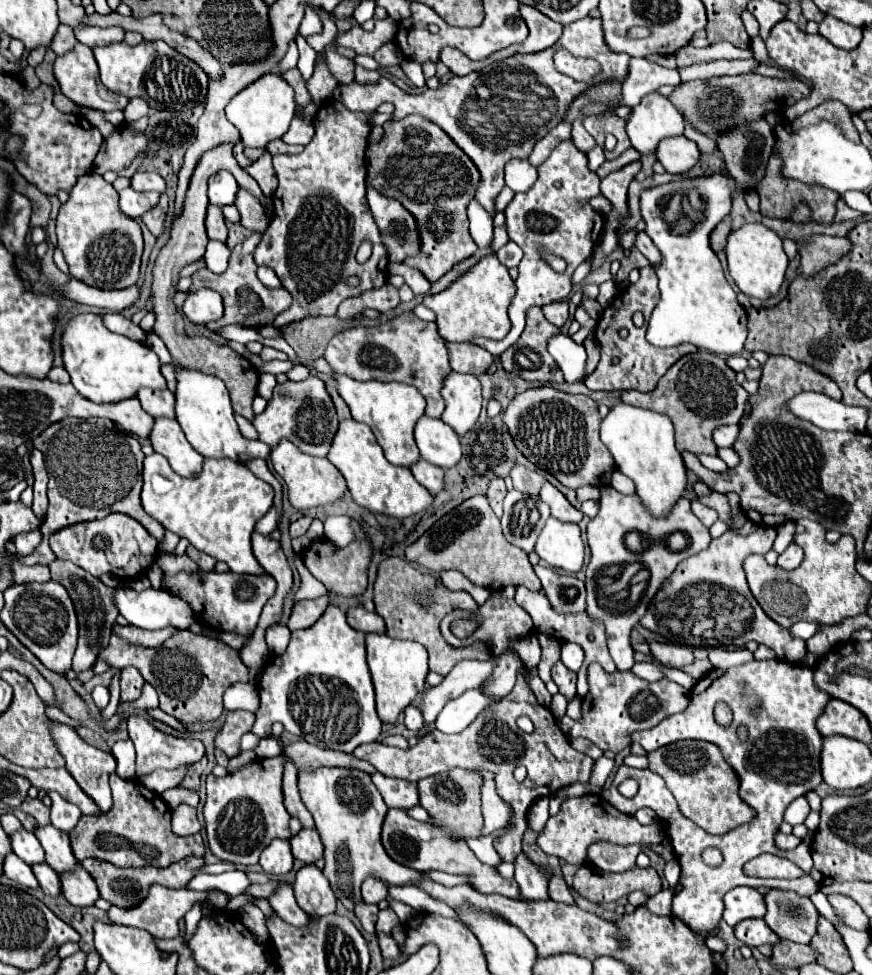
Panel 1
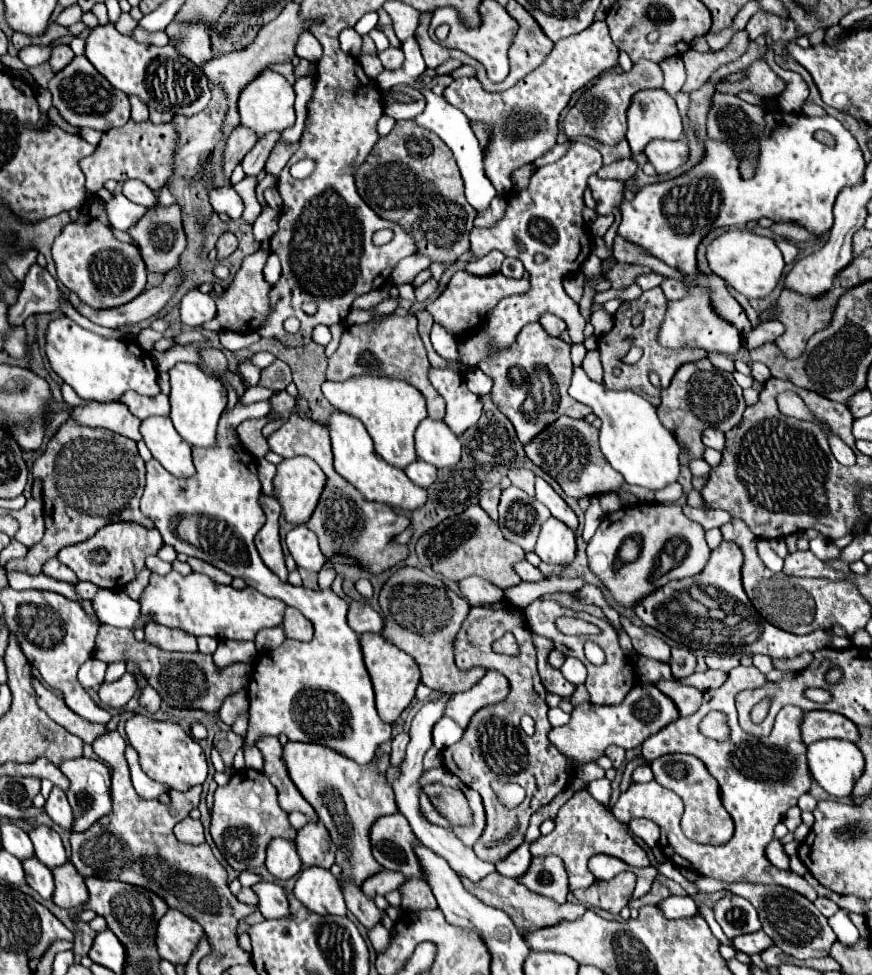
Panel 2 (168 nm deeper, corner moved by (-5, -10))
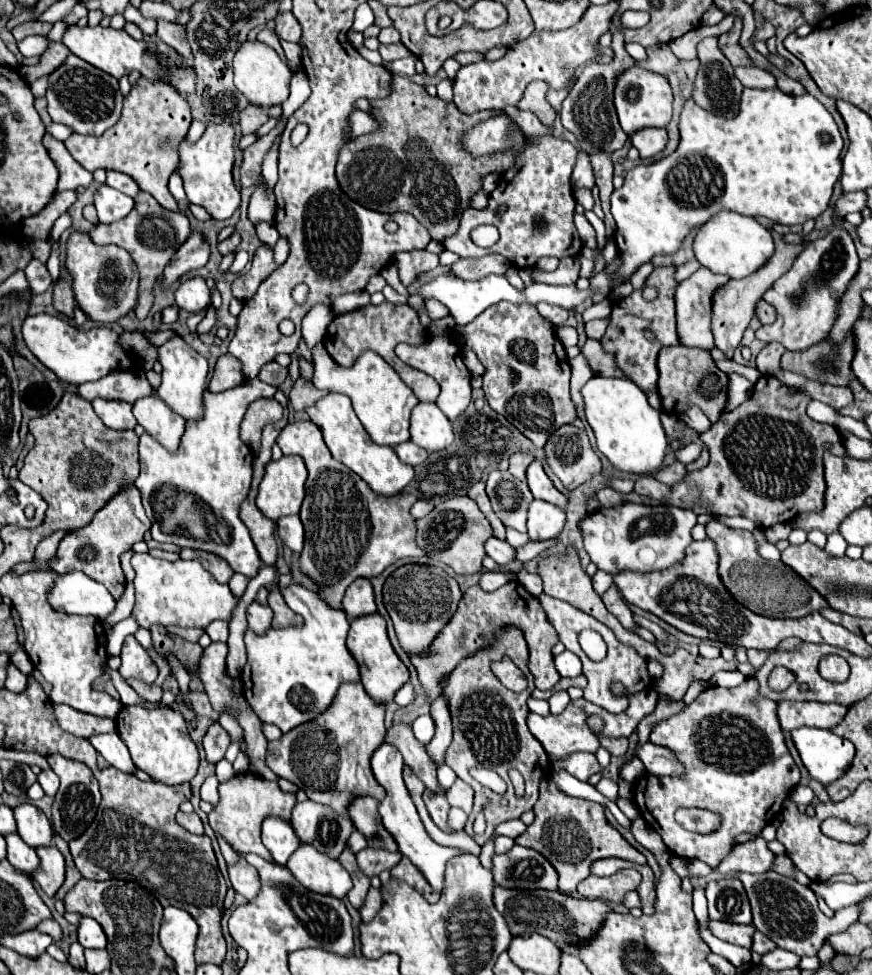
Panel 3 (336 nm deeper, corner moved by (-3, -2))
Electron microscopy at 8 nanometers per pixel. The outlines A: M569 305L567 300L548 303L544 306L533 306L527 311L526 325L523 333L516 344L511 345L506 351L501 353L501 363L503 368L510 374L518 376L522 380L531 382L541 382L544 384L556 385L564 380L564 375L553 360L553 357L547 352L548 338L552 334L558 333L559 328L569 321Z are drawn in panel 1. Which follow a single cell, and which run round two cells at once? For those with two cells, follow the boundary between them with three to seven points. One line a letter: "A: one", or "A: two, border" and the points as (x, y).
A: two, border (542, 306), (542, 314), (558, 328)

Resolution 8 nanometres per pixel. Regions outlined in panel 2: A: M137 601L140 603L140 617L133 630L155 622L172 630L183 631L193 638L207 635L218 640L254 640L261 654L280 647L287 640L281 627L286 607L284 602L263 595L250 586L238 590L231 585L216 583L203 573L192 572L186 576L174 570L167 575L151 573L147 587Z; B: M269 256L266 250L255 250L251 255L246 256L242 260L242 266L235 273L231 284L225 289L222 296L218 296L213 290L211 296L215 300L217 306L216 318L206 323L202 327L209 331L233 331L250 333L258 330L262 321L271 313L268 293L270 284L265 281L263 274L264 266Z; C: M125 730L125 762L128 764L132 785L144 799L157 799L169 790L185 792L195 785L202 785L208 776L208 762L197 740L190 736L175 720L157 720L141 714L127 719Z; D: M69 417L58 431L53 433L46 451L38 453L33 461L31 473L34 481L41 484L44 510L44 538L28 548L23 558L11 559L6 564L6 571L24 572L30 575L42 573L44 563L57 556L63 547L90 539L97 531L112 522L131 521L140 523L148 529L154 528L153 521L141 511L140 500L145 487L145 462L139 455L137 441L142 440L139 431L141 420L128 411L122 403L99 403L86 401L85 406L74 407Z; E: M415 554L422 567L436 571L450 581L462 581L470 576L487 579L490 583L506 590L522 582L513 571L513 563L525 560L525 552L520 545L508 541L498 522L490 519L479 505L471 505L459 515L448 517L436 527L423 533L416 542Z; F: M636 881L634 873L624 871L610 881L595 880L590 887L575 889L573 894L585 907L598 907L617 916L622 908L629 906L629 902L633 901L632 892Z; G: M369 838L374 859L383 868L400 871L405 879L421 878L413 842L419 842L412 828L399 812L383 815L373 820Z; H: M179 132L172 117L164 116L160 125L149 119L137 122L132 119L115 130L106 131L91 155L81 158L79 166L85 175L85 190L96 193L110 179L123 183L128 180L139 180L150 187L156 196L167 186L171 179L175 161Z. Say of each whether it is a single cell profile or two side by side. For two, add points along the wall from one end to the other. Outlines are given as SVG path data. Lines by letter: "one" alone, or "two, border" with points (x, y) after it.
A: two, border (280, 626), (262, 628), (253, 639)
B: one
C: two, border (127, 744), (136, 751), (141, 769), (150, 778), (160, 782), (169, 789)
D: two, border (70, 416), (79, 423), (87, 426), (107, 428), (136, 441)
E: one
F: one
G: one
H: one

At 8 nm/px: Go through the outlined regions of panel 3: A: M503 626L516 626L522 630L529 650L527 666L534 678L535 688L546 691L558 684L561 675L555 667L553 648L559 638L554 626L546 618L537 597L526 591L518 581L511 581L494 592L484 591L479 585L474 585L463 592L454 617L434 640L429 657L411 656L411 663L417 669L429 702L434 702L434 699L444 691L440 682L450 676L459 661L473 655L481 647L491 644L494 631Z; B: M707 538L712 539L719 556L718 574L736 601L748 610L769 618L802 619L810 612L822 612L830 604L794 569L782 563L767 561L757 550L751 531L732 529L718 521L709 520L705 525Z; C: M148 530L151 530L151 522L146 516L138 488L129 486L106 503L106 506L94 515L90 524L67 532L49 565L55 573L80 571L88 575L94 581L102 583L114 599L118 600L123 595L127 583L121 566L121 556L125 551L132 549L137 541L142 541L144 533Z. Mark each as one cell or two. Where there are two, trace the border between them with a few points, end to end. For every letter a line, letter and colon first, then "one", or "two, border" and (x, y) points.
A: one
B: one
C: one

